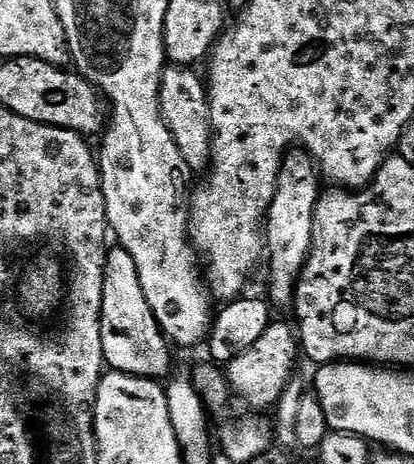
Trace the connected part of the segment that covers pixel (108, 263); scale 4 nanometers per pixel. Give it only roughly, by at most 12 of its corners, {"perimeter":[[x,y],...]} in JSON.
{"perimeter":[[120,246],[105,257],[101,337],[112,371],[168,377],[170,345]]}

